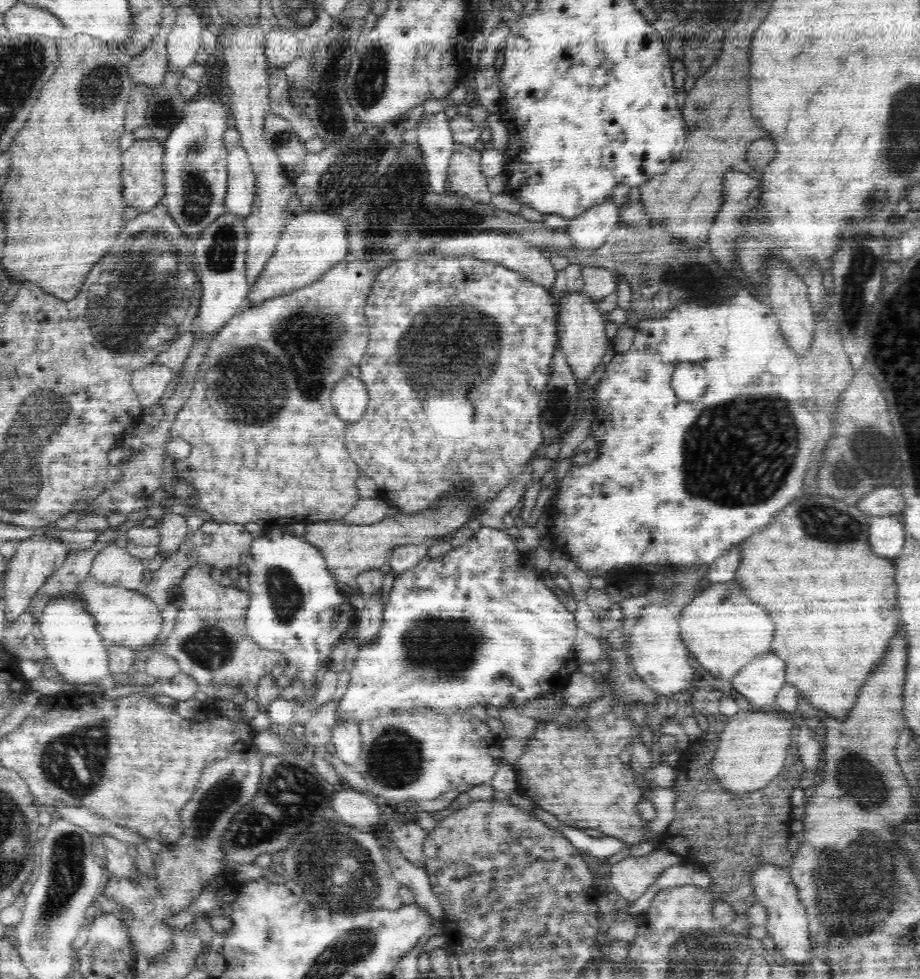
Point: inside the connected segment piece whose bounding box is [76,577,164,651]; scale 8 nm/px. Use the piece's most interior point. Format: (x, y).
(125, 618)

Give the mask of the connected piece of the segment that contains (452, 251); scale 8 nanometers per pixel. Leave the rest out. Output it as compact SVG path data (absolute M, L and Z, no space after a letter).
M478 231L478 234L446 238L444 242L438 242L438 244L440 244L440 246L436 248L438 252L431 252L430 254L451 257L470 255L471 257L492 261L510 270L518 271L534 284L542 285L546 290L550 290L554 286L557 271L552 267L550 259L544 257L542 250L530 247L528 244L524 243L516 233Z

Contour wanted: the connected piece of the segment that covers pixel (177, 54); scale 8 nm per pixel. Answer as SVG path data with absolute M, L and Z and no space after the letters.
M195 6L177 8L177 18L167 37L168 70L183 72L186 66L196 62L200 52L200 36L208 27L207 21L197 13Z

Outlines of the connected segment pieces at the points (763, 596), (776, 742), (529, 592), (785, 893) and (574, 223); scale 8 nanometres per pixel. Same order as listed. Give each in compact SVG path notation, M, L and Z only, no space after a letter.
M803 492L779 513L776 513L776 516L768 525L757 530L756 533L743 541L739 541L738 544L742 562L740 562L740 568L736 570L734 576L736 576L738 584L742 586L742 590L746 592L746 596L752 602L764 606L774 618L776 626L774 626L774 640L772 640L770 650L776 652L786 662L786 682L790 682L798 690L802 690L802 694L810 700L812 706L824 710L822 712L823 716L824 714L830 714L830 717L836 720L846 720L849 710L856 702L856 694L858 694L862 682L872 672L872 668L882 660L882 656L888 652L888 642L890 642L892 634L896 632L896 626L900 624L900 620L892 620L894 614L898 614L896 612L896 608L898 608L898 604L896 604L898 586L894 582L895 565L892 565L891 559L877 556L871 551L868 542L869 520L870 517L866 516L861 510L846 504L843 500L822 495L820 492L814 494Z
M770 709L730 712L731 718L720 735L711 771L720 786L732 794L746 794L764 788L783 768L791 739L792 720Z
M483 526L474 537L465 545L452 548L448 554L440 558L422 559L416 566L409 568L395 579L392 591L389 593L383 613L383 624L380 634L374 644L362 646L356 651L356 660L350 670L350 682L345 694L337 704L335 712L336 724L341 721L358 721L362 725L365 721L386 717L386 714L394 712L424 712L424 710L436 710L440 714L456 714L464 712L468 706L479 704L482 706L495 706L501 708L508 703L523 705L532 698L546 696L546 694L561 691L571 671L579 665L575 655L575 638L579 630L574 624L575 614L568 612L566 606L552 594L550 588L542 584L538 578L536 569L532 566L522 566L522 554L514 545L514 538L502 530Z
M758 864L751 874L751 887L758 904L766 908L767 936L775 940L775 946L794 962L806 962L810 958L810 940L808 940L808 919L802 901L798 896L798 889L792 881L789 868L779 868L772 864Z
M612 200L594 205L568 221L567 236L574 241L576 251L594 252L601 248L619 222L619 206Z

